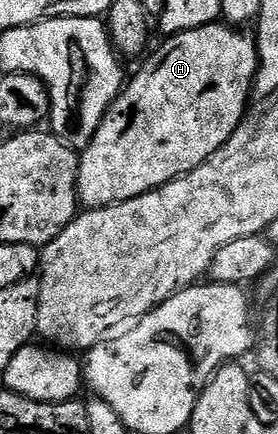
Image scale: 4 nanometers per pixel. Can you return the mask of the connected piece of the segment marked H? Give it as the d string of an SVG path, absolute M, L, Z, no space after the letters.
M216 22L209 26L201 26L197 30L185 30L175 36L167 36L166 39L164 39L164 44L161 45L151 57L148 55L146 59L142 61L144 64L140 66L139 73L137 73L132 80L130 77L130 79L124 83L123 89L119 91L119 97L109 106L109 110L105 114L101 126L97 126L97 134L93 134L91 143L82 149L81 155L79 156L77 190L79 192L80 205L82 205L84 209L108 208L114 204L129 202L129 198L137 198L141 194L165 186L169 182L173 182L177 178L189 174L197 166L204 164L210 156L217 154L217 150L221 150L221 146L225 146L225 142L229 142L229 138L232 134L238 130L240 124L244 123L246 116L243 115L247 112L247 103L252 103L255 75L259 69L259 55L257 54L255 37L248 33L246 36L243 32L246 31L236 30L232 25L226 22Z

